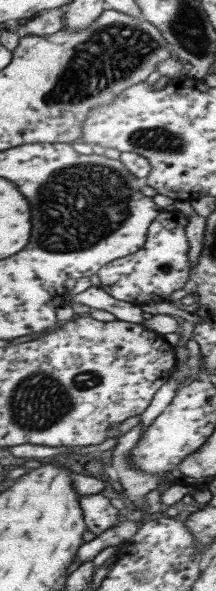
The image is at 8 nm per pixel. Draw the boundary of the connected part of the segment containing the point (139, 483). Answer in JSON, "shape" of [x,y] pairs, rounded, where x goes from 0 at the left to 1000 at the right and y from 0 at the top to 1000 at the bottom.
{"shape":[[[630,721],[509,751],[519,755],[519,761],[509,761],[519,788],[565,819],[565,832],[593,836],[611,853],[630,853],[639,860],[657,856],[648,843],[676,839],[685,832],[741,826],[741,816],[769,812],[769,802],[685,802],[611,782],[602,765],[611,765],[611,758],[630,758],[648,738],[657,738],[657,721]]]}

